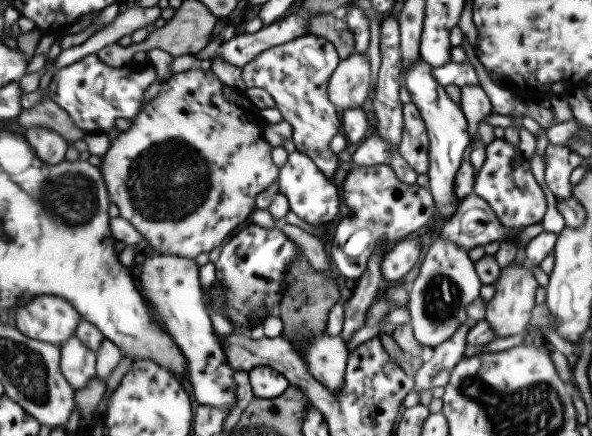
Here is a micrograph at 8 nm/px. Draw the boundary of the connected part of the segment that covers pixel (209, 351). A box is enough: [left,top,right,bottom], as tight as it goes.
[139,252,238,409]

